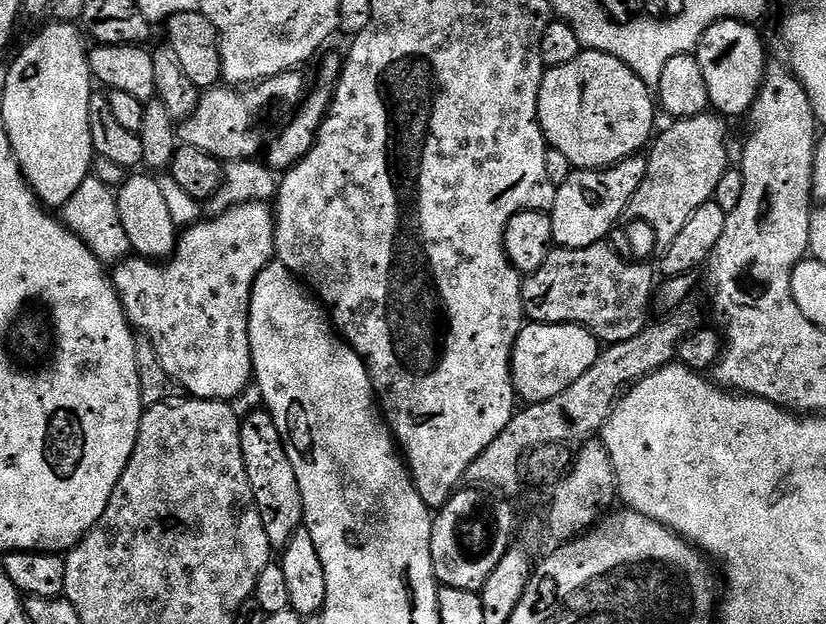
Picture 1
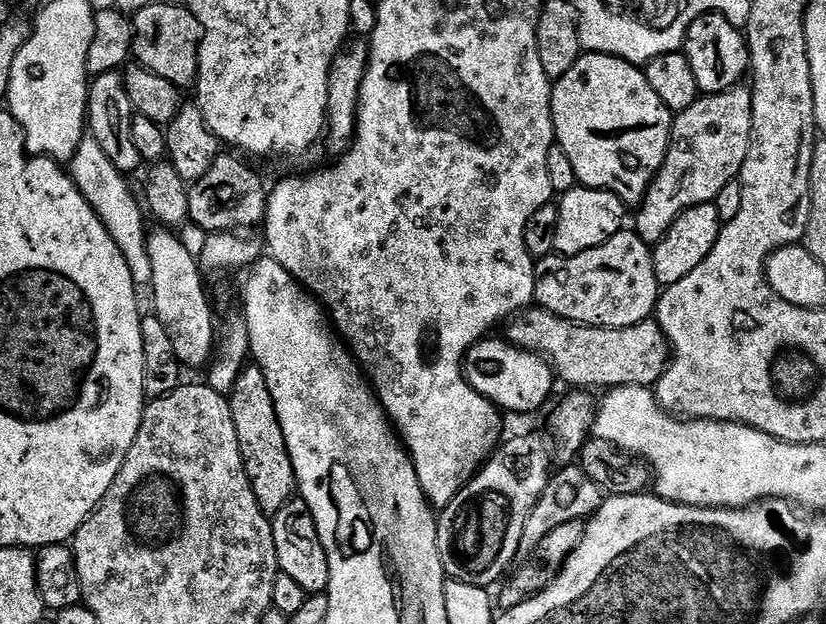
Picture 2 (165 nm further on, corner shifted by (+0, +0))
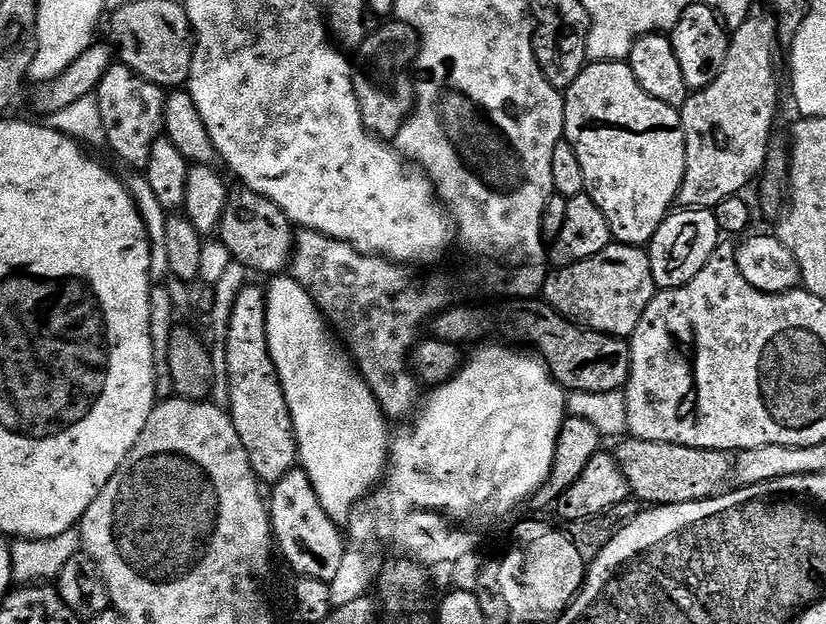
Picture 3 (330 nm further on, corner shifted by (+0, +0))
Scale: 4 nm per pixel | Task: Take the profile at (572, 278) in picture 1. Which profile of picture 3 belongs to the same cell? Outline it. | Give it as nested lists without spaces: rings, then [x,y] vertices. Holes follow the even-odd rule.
[[[613,242],[602,254],[594,254],[594,258],[549,271],[542,299],[573,324],[589,328],[591,332],[628,338],[657,291],[647,251],[635,244]]]

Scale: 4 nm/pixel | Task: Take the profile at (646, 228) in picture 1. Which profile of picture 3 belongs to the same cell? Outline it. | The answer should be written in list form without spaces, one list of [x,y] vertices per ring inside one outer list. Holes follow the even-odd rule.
[[[750,11],[748,20],[731,33],[722,74],[710,86],[693,91],[679,109],[686,138],[686,174],[678,197],[681,209],[715,210],[718,202],[741,195],[743,188],[765,171],[780,88],[776,85],[776,17],[763,11]]]

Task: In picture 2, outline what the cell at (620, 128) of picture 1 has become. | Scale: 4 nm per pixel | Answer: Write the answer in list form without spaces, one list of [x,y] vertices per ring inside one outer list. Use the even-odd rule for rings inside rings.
[[[585,51],[578,58],[578,62],[574,62],[574,66],[570,66],[570,70],[566,70],[566,74],[562,74],[562,78],[552,85],[552,121],[556,131],[555,143],[562,150],[566,150],[566,158],[570,158],[570,162],[574,166],[577,181],[585,188],[597,188],[618,194],[618,198],[622,198],[622,202],[626,206],[639,206],[644,200],[649,186],[654,182],[658,170],[662,170],[672,137],[673,119],[673,112],[662,102],[662,98],[658,98],[658,94],[654,94],[654,90],[650,87],[647,78],[644,77],[643,71],[637,65],[626,62],[617,56]]]

